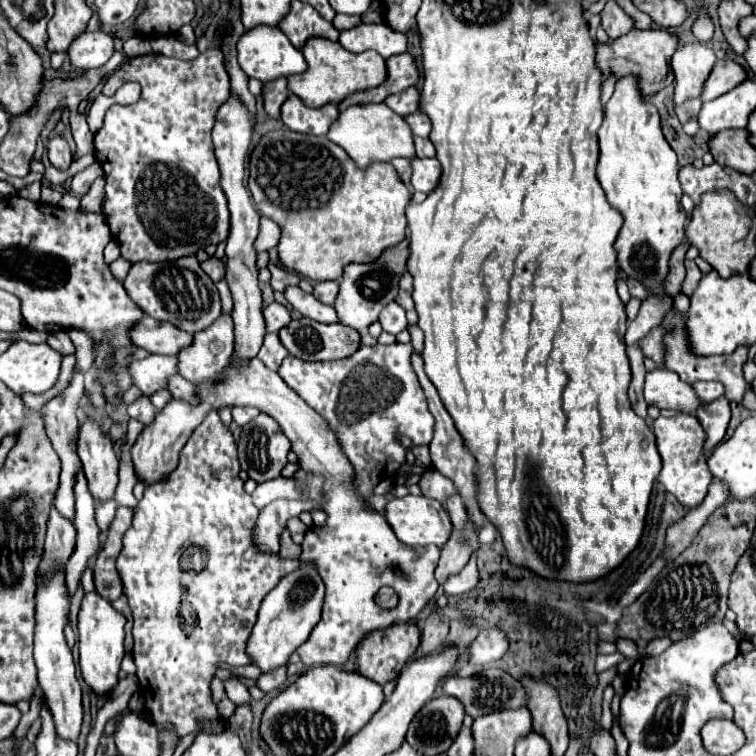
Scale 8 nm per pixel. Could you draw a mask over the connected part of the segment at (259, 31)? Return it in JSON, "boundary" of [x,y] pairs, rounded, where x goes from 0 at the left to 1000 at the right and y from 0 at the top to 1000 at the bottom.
{"boundary":[[[341,33],[339,38],[323,41],[312,57],[312,70],[320,94],[341,107],[362,107],[365,102],[381,102],[389,97],[399,97],[405,91],[402,73],[381,54],[381,49],[368,36]]]}

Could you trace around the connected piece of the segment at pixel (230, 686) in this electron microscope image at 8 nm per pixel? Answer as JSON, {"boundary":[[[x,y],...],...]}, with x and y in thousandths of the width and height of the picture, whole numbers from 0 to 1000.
{"boundary":[[[315,898],[299,901],[296,909],[299,909],[302,925],[304,925],[307,930],[312,930],[312,933],[325,933],[325,930],[333,927],[333,922],[331,922],[331,917],[328,917],[328,909],[325,909],[320,901],[315,901]]]}

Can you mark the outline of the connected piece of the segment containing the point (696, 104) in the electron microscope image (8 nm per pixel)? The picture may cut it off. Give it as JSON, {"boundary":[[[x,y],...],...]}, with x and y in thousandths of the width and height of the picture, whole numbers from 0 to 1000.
{"boundary":[[[907,131],[905,138],[893,140],[893,149],[898,155],[901,163],[907,163],[913,156],[923,155],[929,134],[926,131]]]}

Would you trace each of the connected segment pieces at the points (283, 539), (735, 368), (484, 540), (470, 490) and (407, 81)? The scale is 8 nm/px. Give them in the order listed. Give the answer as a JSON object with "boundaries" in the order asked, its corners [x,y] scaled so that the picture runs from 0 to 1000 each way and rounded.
{"boundaries":[[[[376,700],[376,702],[373,702],[373,708],[370,708],[370,734],[373,734],[373,737],[394,739],[394,737],[397,737],[397,731],[399,731],[397,721],[392,721],[392,718],[386,716],[386,710],[384,710],[384,702],[381,702],[381,700]]],[[[892,403],[881,411],[881,419],[876,422],[873,433],[881,435],[878,443],[878,485],[897,493],[905,507],[921,507],[921,504],[950,504],[958,509],[958,522],[966,530],[979,530],[987,517],[987,504],[981,496],[981,483],[987,480],[989,459],[979,456],[966,470],[942,470],[942,472],[926,472],[915,464],[913,448],[910,448],[910,433],[907,433],[907,417],[899,414]]],[[[643,692],[634,702],[632,712],[638,720],[651,720],[657,710],[657,700],[649,692]]],[[[550,464],[545,467],[545,485],[548,485],[548,491],[550,491],[550,496],[553,496],[553,504],[556,504],[558,515],[561,515],[561,522],[563,522],[563,528],[566,528],[566,541],[569,541],[569,546],[571,546],[574,554],[577,554],[574,578],[571,578],[571,583],[569,583],[571,615],[574,615],[582,626],[587,626],[593,634],[601,636],[601,642],[608,647],[608,657],[611,657],[611,663],[614,663],[614,668],[616,668],[616,673],[619,673],[619,681],[622,681],[627,697],[635,700],[640,681],[635,681],[635,671],[630,668],[630,660],[627,660],[627,655],[630,655],[630,636],[627,636],[627,631],[630,631],[630,610],[627,610],[627,604],[614,594],[611,578],[608,578],[608,573],[603,570],[598,552],[595,552],[593,544],[587,541],[587,536],[585,536],[585,530],[582,530],[582,525],[579,525],[579,520],[577,520],[577,512],[571,509],[571,504],[566,501],[566,496],[561,493],[558,472],[556,472],[556,467],[550,467]]],[[[532,70],[529,75],[513,75],[511,78],[511,97],[513,97],[513,102],[505,112],[500,112],[497,118],[474,120],[468,126],[460,126],[458,134],[447,136],[447,144],[455,147],[466,136],[484,136],[484,134],[505,136],[513,126],[529,123],[537,115],[553,110],[553,91],[550,91],[548,75],[542,70]]]]}

